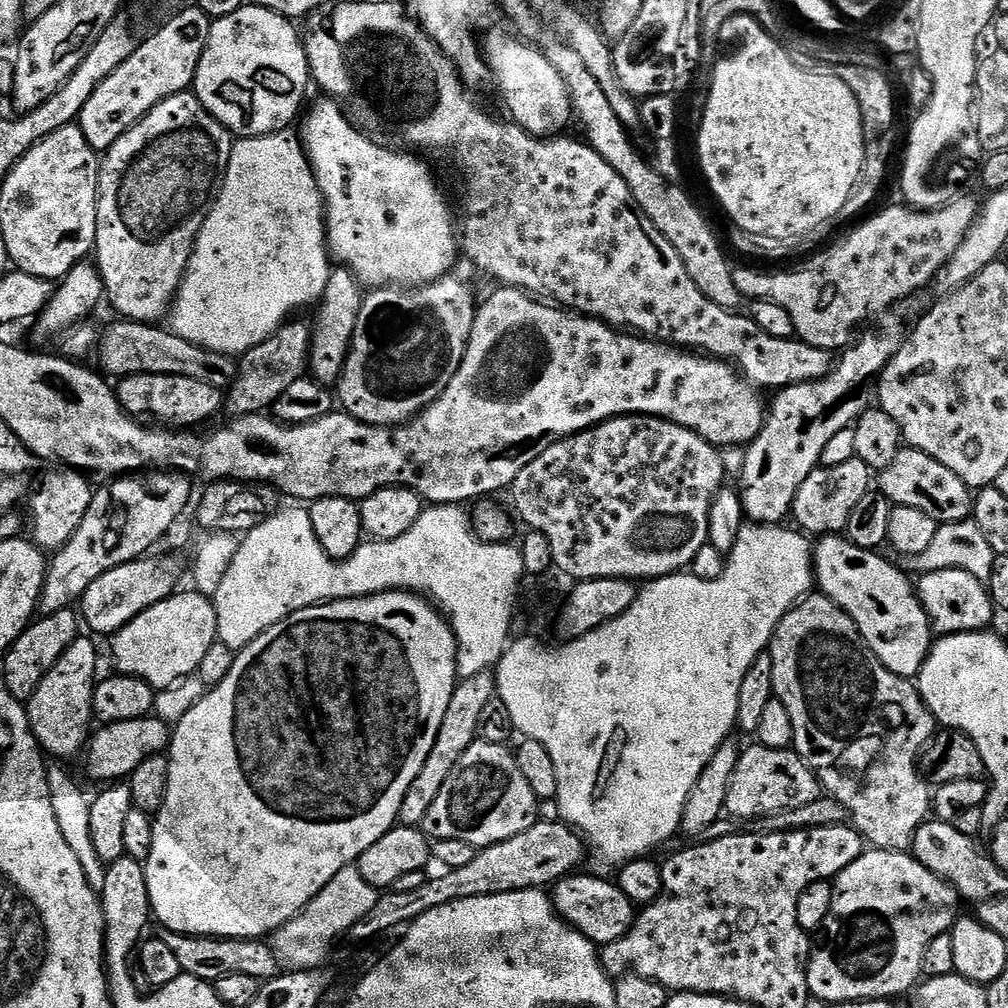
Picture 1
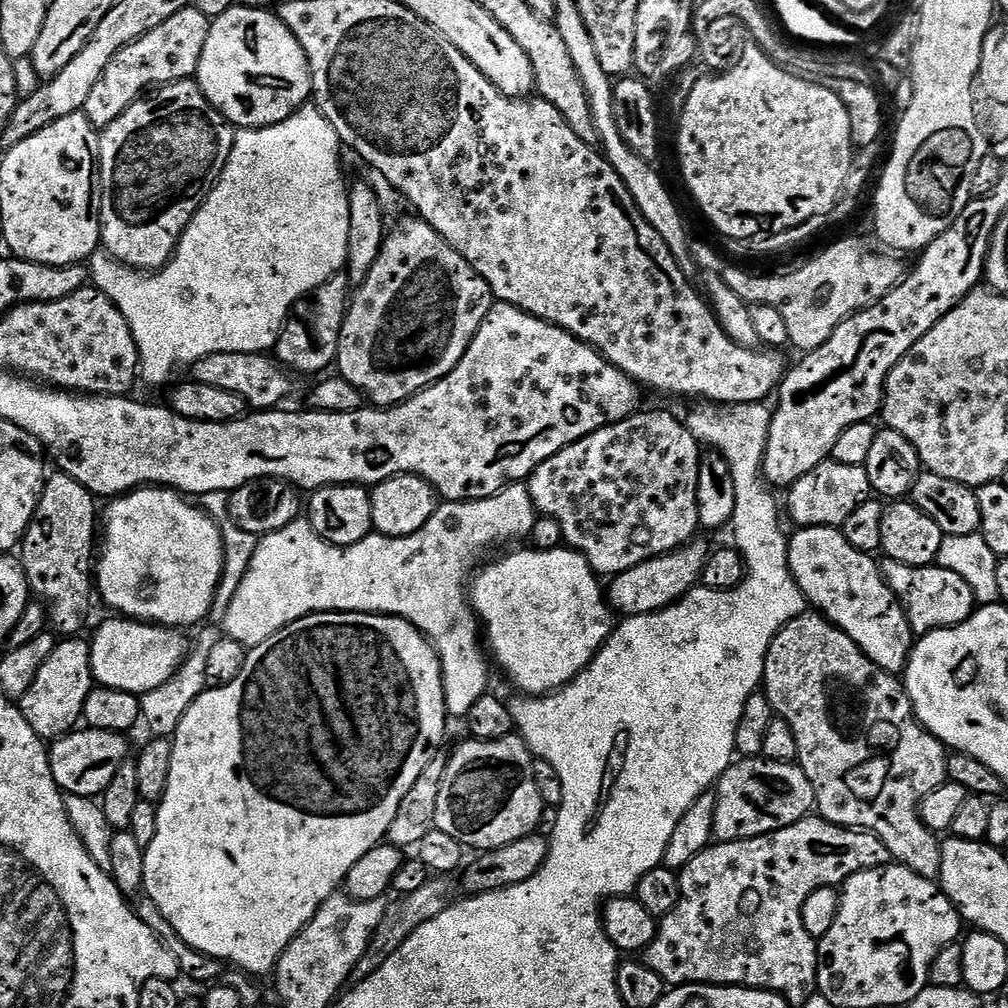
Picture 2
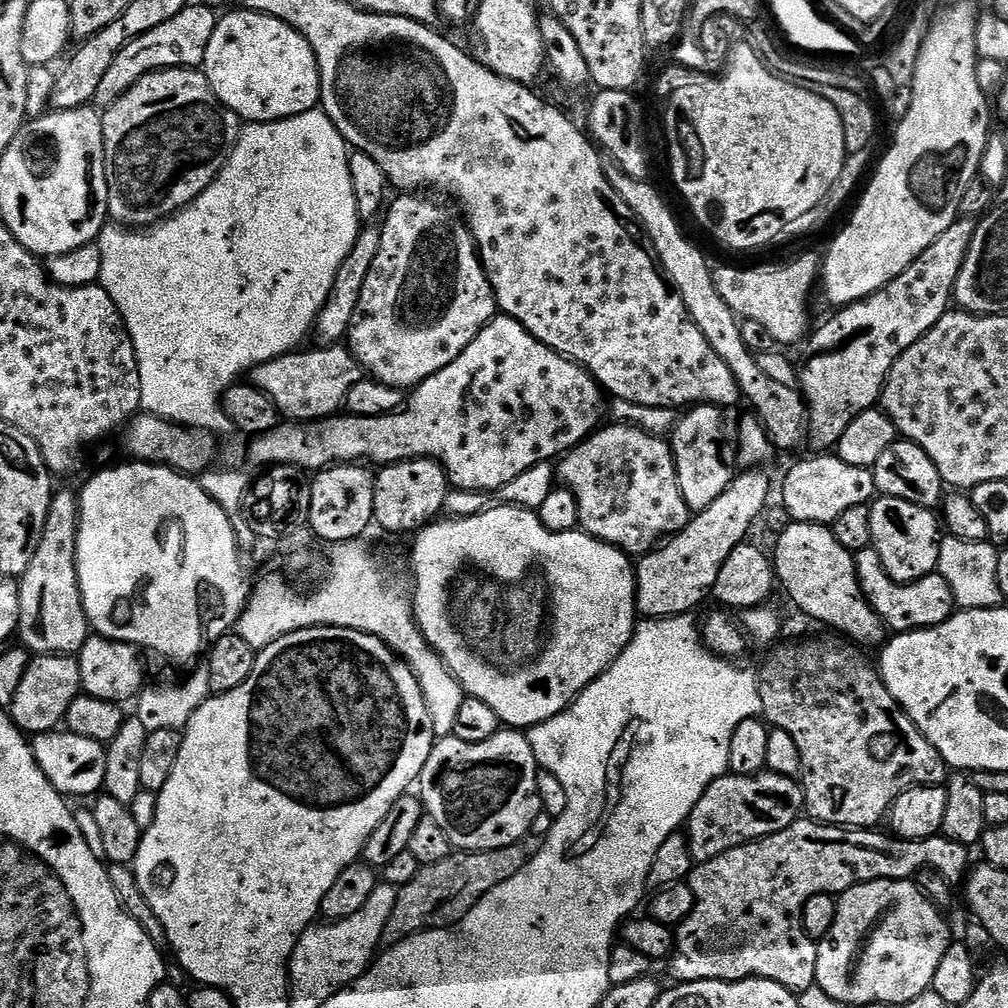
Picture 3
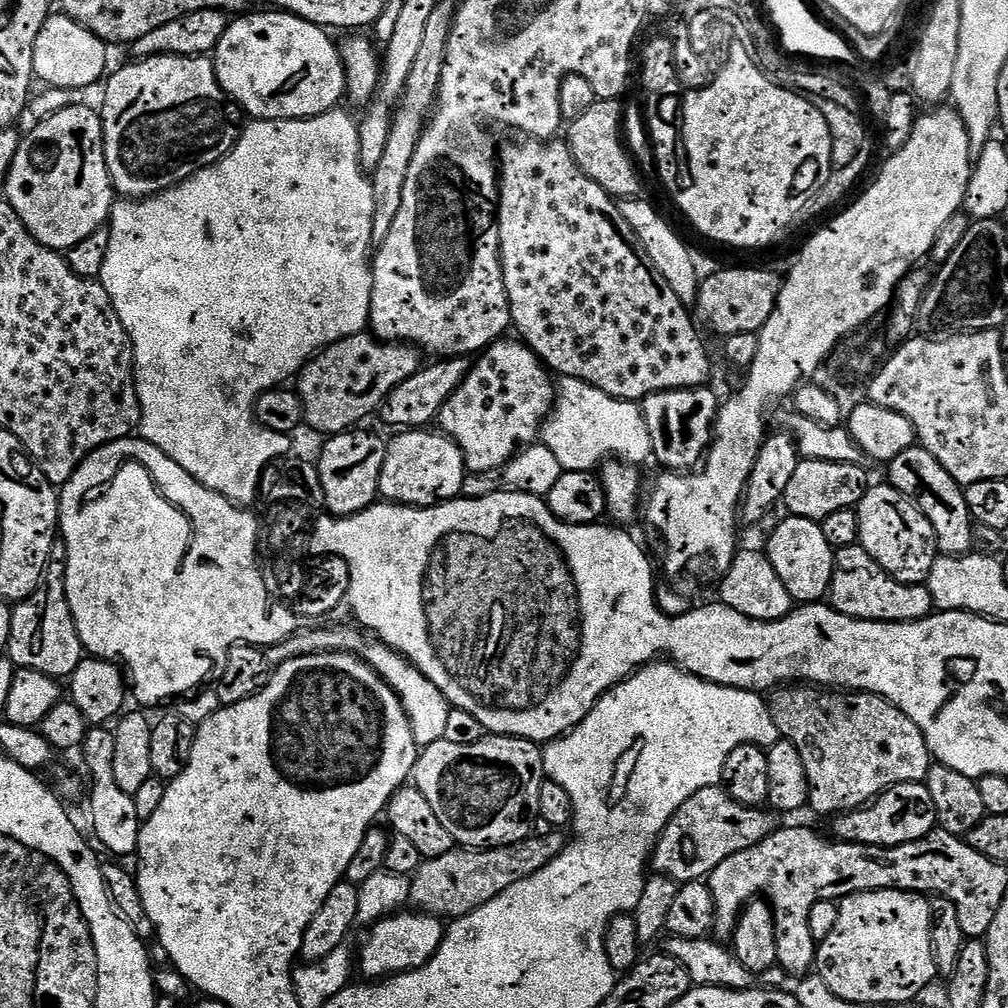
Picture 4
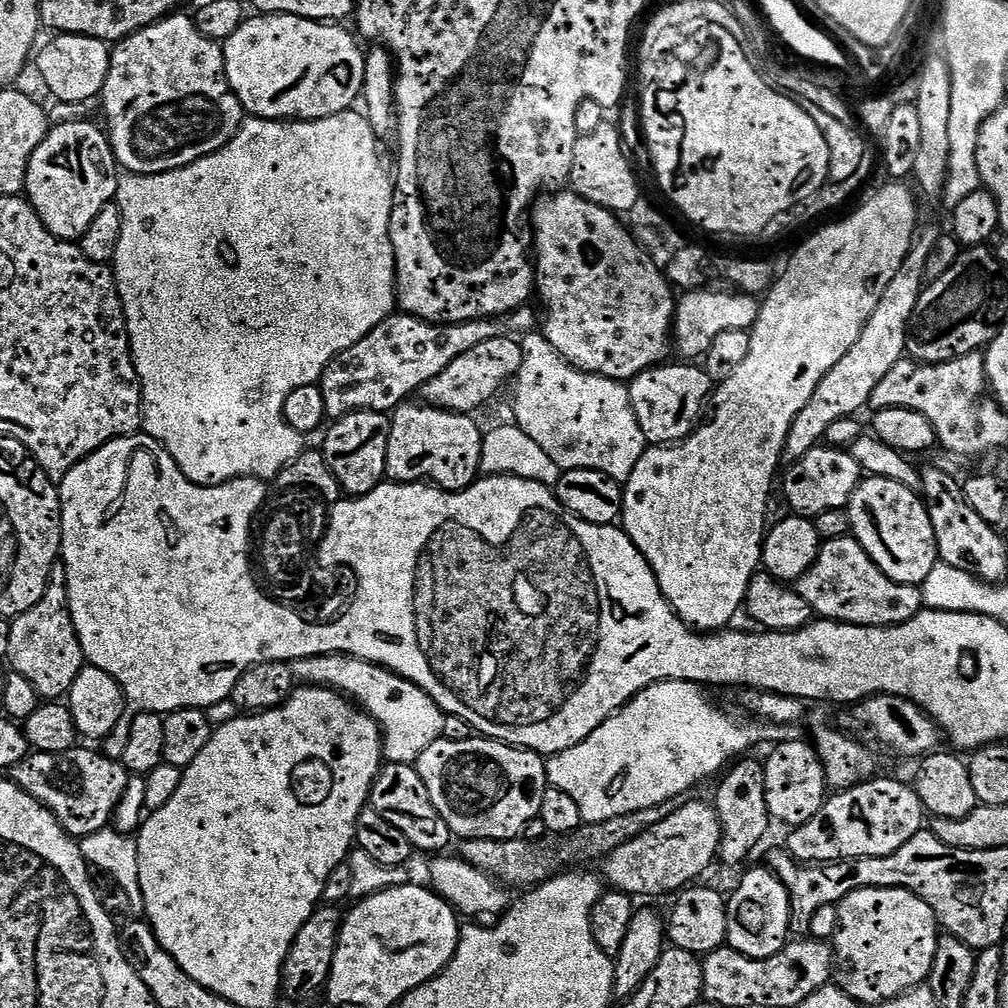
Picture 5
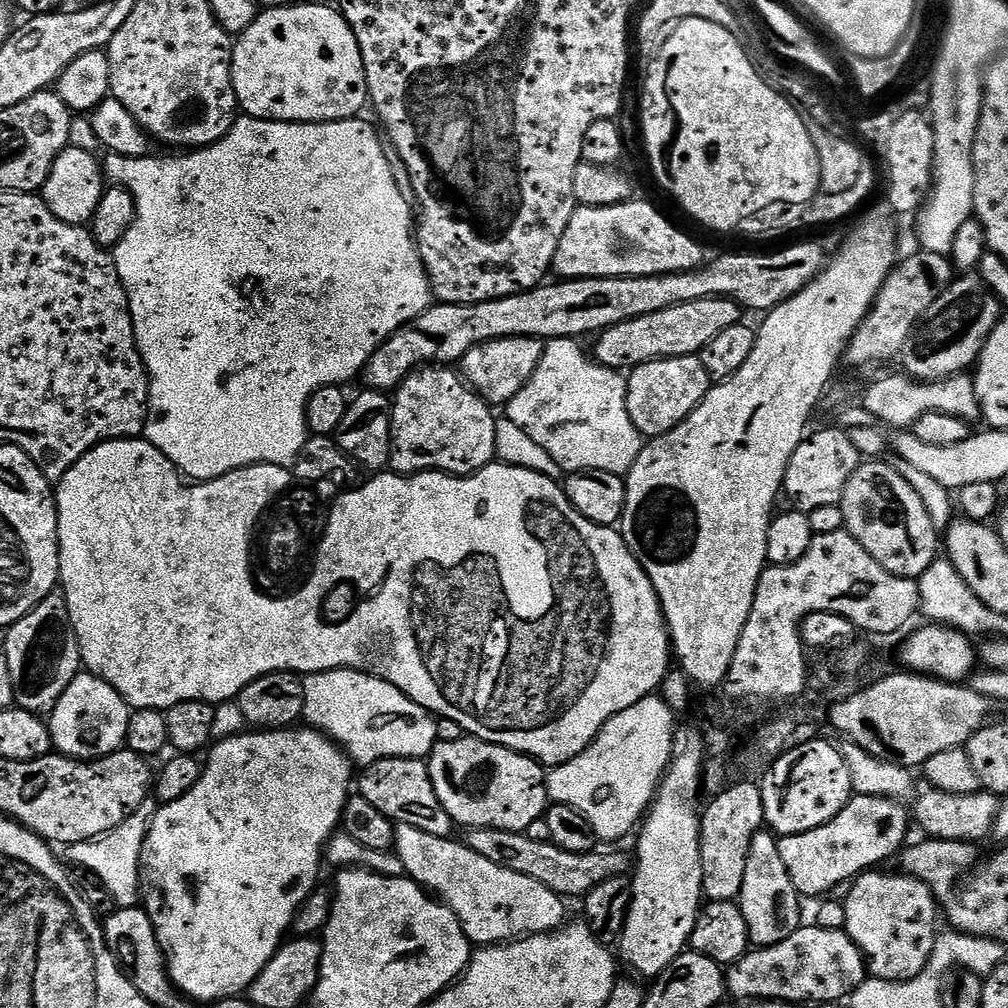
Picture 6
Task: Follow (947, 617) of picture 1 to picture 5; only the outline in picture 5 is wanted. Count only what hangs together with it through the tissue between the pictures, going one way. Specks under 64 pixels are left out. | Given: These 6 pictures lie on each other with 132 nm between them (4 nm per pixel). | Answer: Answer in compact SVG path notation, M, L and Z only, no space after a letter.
M851 535L823 541L818 558L810 566L810 570L806 570L806 574L802 574L799 580L795 581L794 587L799 596L806 598L817 617L828 622L854 622L863 628L893 628L896 624L910 622L910 618L917 616L924 608L919 587L891 580Z

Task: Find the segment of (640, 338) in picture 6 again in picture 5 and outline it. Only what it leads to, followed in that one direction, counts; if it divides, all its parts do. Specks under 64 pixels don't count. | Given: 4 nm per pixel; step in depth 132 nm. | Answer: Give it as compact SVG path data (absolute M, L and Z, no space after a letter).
M688 290L679 297L676 305L676 323L674 325L674 348L677 353L681 352L681 357L684 358L700 358L703 357L704 353L710 350L710 342L714 342L714 338L718 338L718 334L726 334L726 330L742 330L743 332L749 331L752 325L755 324L756 320L760 317L760 305L761 301L752 294L741 294L736 290L728 290L732 292L708 292L709 290Z

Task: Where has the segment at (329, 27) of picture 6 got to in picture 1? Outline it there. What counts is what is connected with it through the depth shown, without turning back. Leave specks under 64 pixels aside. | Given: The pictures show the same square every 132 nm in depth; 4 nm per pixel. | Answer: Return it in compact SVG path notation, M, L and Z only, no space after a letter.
M254 2L247 6L234 10L234 14L226 14L226 18L212 21L212 29L210 30L210 38L206 42L206 50L200 59L200 65L196 71L196 82L194 91L196 97L204 104L204 109L211 114L223 128L228 129L236 138L247 138L250 136L269 136L275 132L283 132L293 127L292 123L301 115L300 103L304 100L304 95L308 92L308 84L310 88L310 73L308 71L308 55L304 49L304 42L301 33L296 33L296 28L291 19L286 16L279 16L277 12L271 12L269 8L260 8Z

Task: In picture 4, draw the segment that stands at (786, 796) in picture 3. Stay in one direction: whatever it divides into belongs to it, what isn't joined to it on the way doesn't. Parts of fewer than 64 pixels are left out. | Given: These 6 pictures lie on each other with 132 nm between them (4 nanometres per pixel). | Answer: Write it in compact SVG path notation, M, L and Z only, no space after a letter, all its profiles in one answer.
M720 786L698 790L698 794L694 794L694 798L686 798L674 818L670 818L656 844L656 851L652 853L651 871L669 876L679 885L688 884L691 880L704 880L712 875L714 869L722 866L730 854L750 850L750 846L758 846L758 842L776 831L777 817L771 811L764 811L768 810L733 800L732 795Z

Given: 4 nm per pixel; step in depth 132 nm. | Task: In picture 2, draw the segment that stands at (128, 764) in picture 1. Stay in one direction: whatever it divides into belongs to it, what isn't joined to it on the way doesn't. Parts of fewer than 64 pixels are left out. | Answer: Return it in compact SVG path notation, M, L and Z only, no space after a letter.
M87 726L61 736L51 745L48 761L52 777L61 792L69 796L99 797L110 786L110 778L118 774L125 760L129 759L127 735Z

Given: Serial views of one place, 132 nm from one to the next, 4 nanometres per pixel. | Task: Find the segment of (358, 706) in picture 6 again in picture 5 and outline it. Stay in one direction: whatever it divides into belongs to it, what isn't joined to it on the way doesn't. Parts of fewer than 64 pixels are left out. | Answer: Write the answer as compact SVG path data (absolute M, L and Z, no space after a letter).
M311 656L293 660L291 665L292 672L301 685L318 684L335 688L336 691L343 692L345 696L359 704L368 715L376 720L376 725L380 727L384 737L384 758L389 764L415 765L422 750L426 750L426 746L430 746L435 740L443 737L446 713L441 710L439 704L435 704L432 698L424 693L424 689L419 688L415 682L402 678L381 665L371 664L353 656Z

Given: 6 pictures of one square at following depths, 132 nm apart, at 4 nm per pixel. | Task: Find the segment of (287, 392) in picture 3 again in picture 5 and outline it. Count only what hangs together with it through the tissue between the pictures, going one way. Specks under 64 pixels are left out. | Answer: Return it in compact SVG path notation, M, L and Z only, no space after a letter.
M393 314L374 326L366 338L362 338L354 346L342 350L326 366L324 373L320 375L320 389L322 398L326 398L326 417L335 422L343 416L349 416L355 412L383 412L391 414L405 403L409 398L415 397L420 387L430 378L438 378L454 358L466 354L466 350L474 350L474 346L482 346L490 338L501 335L505 331L505 321L500 318L490 320L471 320L461 324L431 324L425 320L419 320L416 316Z

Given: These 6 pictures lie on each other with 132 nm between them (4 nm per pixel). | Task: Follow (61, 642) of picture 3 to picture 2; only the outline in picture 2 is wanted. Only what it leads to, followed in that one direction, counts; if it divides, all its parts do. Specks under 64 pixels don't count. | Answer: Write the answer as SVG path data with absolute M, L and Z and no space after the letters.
M57 471L55 475L49 475L44 481L34 518L20 541L18 559L24 566L31 595L48 610L49 625L61 637L72 638L83 633L80 631L92 596L94 600L92 547L98 544L98 500L86 486L65 472Z

